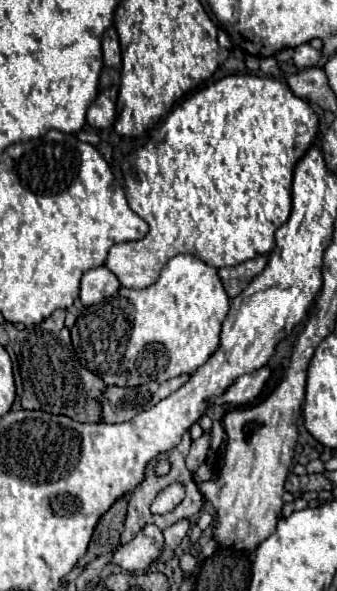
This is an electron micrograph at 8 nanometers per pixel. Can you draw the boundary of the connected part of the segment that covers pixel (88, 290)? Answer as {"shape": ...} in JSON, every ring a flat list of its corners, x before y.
{"shape":[[105,266,91,268,81,278,81,304,83,306,97,304,105,296,115,294,119,290,119,286,121,284,119,284,117,276,109,268,105,268]]}

